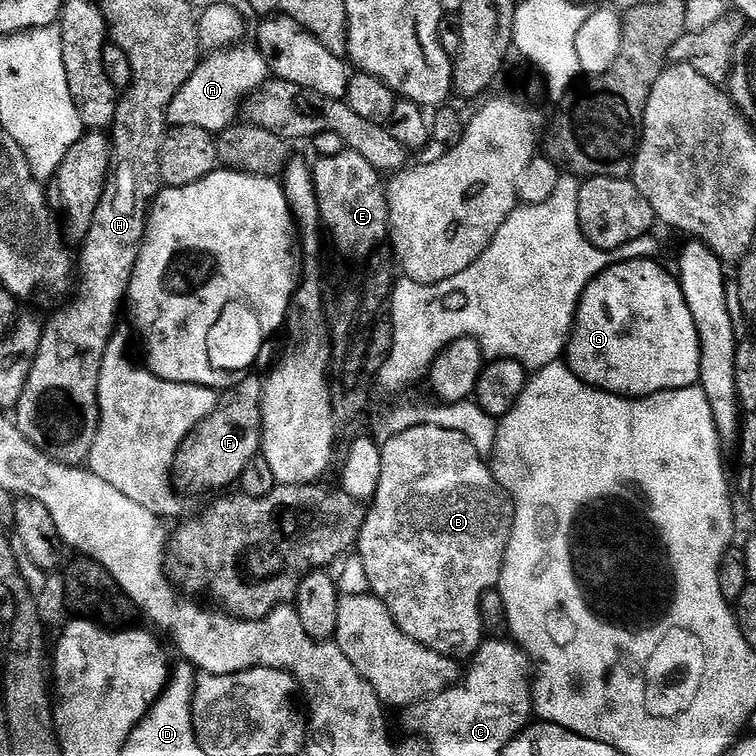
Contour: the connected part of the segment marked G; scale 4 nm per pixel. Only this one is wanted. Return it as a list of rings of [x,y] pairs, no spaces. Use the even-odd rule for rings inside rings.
[[[655,259],[647,260],[624,260],[621,264],[612,264],[602,274],[598,274],[586,286],[586,290],[580,299],[580,305],[576,311],[576,323],[572,325],[572,335],[568,337],[566,349],[566,363],[570,371],[582,382],[586,382],[592,388],[600,388],[603,392],[609,392],[615,396],[639,398],[641,396],[653,396],[659,392],[673,392],[679,388],[691,388],[700,382],[700,339],[698,330],[694,326],[694,318],[690,318],[690,306],[686,306],[686,298],[680,289],[680,281],[675,275],[672,276],[656,264]]]

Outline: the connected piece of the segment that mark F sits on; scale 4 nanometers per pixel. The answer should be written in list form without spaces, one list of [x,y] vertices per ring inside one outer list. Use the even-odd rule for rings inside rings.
[[[253,374],[245,375],[237,379],[233,388],[227,389],[219,397],[216,409],[214,409],[191,434],[185,438],[180,453],[176,455],[175,475],[184,484],[193,484],[196,488],[220,488],[223,484],[235,485],[240,475],[250,466],[252,460],[261,455],[260,435],[262,434],[262,394],[264,385],[261,377]]]

